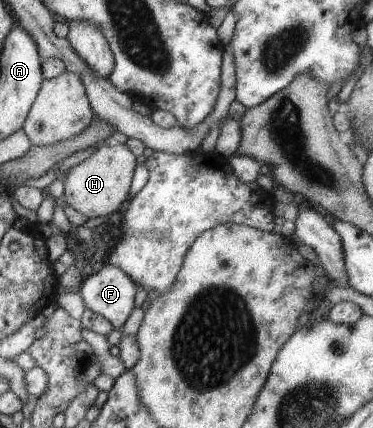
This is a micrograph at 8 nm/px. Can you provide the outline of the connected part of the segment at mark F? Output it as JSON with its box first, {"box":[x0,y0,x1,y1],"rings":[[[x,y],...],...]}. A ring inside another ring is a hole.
{"box":[76,264,134,329],"rings":[[[106,264],[97,272],[84,275],[76,290],[86,309],[103,316],[118,329],[134,306],[134,286],[132,279],[122,270]]]}

